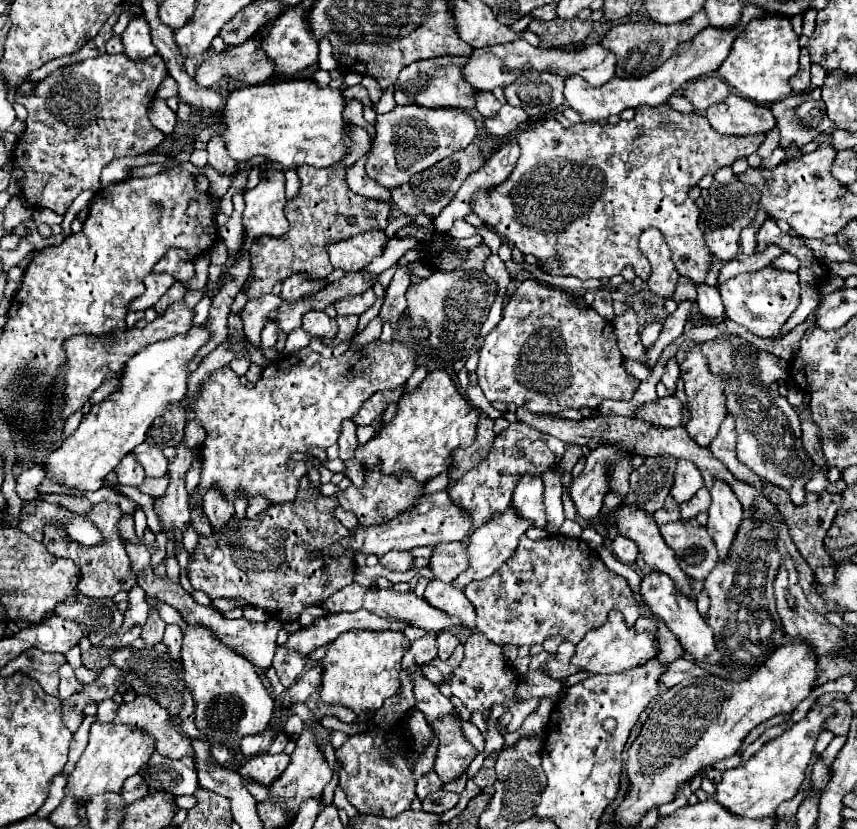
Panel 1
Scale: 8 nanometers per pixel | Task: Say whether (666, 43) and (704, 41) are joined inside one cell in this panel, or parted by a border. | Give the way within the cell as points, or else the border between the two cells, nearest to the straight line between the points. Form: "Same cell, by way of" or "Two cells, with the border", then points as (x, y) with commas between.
Two cells, with the border (665, 63), (672, 56), (675, 56), (676, 50), (683, 43), (692, 41), (692, 38), (698, 32), (704, 31), (704, 28), (707, 28), (709, 25)

